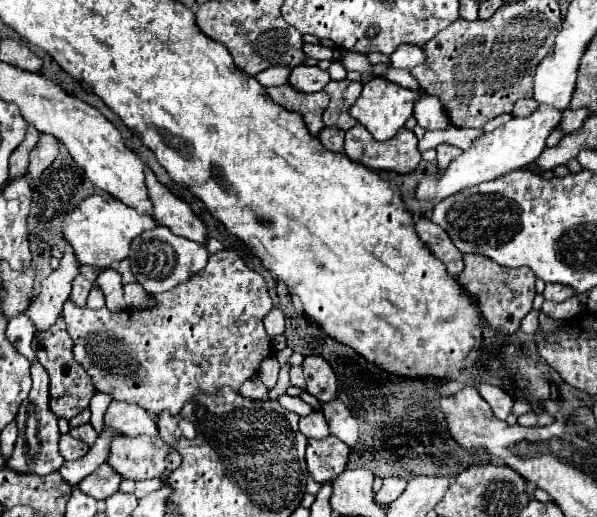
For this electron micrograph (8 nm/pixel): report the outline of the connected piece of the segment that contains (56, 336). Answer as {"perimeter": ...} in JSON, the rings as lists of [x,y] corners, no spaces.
{"perimeter":[[[60,316],[60,320],[50,330],[36,332],[32,348],[34,348],[38,360],[42,362],[42,366],[46,368],[46,372],[50,376],[50,410],[54,410],[54,414],[58,418],[72,420],[74,416],[78,416],[82,410],[88,408],[90,398],[94,396],[96,390],[94,390],[94,384],[90,382],[90,376],[86,374],[86,370],[82,370],[82,366],[72,356],[74,344],[66,332],[64,318]]]}

